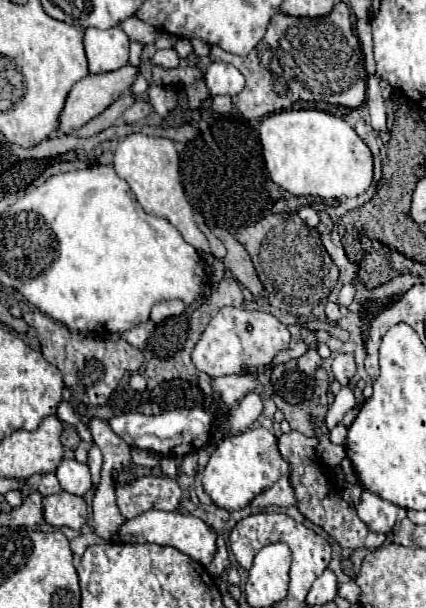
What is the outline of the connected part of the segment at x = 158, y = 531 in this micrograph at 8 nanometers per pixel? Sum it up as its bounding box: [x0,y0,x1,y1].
[114,510,216,566]

